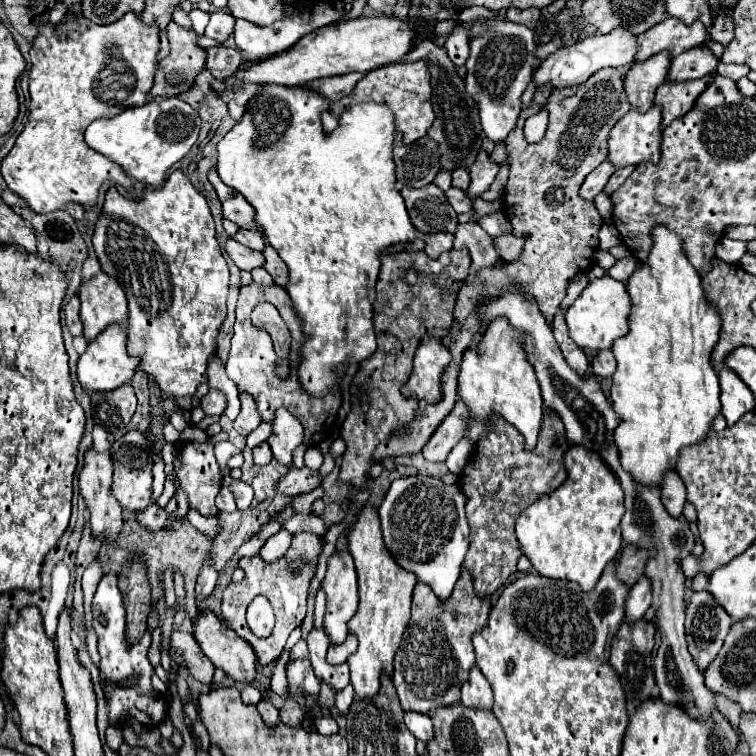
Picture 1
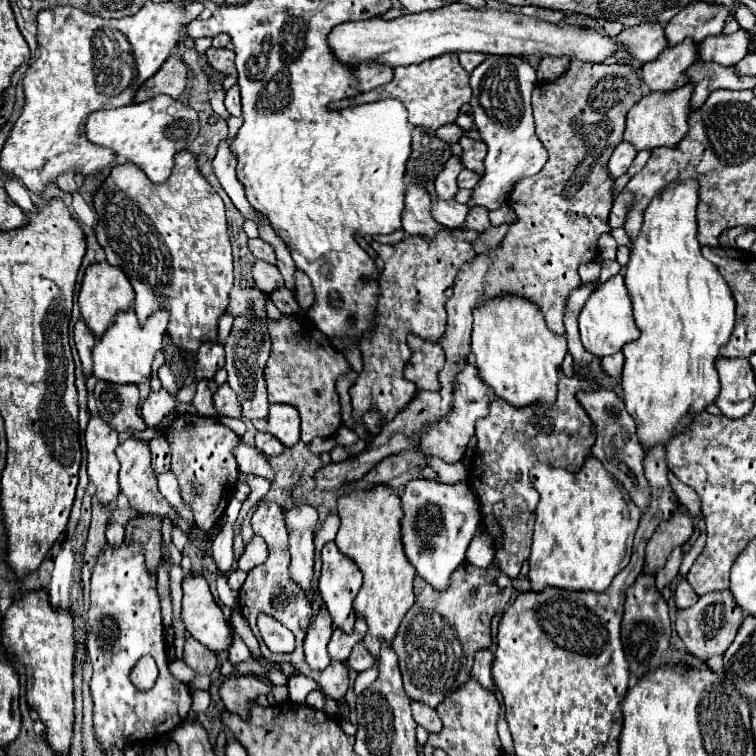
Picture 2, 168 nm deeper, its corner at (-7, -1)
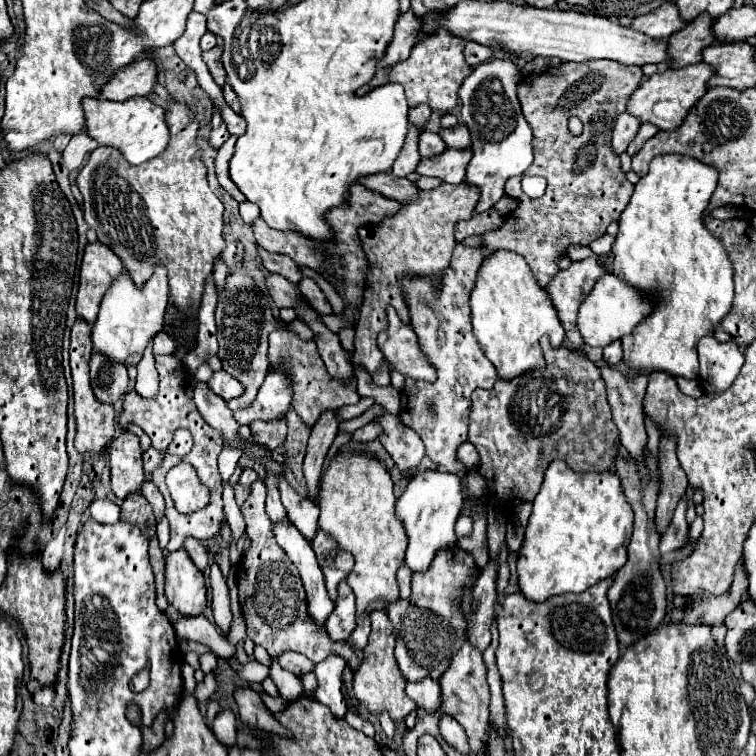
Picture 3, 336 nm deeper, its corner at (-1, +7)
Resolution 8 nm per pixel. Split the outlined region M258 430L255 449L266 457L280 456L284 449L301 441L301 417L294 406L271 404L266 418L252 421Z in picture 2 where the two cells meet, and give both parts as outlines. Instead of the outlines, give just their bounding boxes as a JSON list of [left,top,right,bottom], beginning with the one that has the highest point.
[[252,404,301,447],[255,431,287,457]]

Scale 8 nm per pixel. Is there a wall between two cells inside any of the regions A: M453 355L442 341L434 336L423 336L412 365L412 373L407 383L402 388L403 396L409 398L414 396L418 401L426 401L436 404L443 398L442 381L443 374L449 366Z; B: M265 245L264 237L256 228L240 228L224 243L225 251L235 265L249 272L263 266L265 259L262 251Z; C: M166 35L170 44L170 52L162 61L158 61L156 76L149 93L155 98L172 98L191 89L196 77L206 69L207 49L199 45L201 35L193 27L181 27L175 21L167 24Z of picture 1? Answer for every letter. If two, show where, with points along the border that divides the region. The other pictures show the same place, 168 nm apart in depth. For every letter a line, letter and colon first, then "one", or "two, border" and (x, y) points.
A: one
B: two, border (232, 237), (247, 246), (261, 252)
C: one

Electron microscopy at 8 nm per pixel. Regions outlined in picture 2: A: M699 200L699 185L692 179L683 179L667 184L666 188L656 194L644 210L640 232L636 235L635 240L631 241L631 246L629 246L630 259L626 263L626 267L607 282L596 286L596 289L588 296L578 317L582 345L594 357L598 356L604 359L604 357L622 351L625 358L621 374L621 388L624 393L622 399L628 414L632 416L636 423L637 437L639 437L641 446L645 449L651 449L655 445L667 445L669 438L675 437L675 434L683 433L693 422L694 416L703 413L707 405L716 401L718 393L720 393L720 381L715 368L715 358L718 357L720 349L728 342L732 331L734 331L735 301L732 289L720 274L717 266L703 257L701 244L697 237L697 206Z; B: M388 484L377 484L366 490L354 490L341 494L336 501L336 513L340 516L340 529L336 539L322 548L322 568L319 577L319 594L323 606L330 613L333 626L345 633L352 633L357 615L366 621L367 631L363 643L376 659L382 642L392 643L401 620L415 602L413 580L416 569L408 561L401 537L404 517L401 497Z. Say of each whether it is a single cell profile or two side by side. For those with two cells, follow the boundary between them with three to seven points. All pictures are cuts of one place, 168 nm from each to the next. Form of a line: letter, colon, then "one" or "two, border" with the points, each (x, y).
A: two, border (622, 272), (638, 330), (637, 338), (627, 343), (622, 350)
B: two, border (334, 541), (335, 545), (353, 561), (362, 575), (361, 586), (352, 603), (356, 615)

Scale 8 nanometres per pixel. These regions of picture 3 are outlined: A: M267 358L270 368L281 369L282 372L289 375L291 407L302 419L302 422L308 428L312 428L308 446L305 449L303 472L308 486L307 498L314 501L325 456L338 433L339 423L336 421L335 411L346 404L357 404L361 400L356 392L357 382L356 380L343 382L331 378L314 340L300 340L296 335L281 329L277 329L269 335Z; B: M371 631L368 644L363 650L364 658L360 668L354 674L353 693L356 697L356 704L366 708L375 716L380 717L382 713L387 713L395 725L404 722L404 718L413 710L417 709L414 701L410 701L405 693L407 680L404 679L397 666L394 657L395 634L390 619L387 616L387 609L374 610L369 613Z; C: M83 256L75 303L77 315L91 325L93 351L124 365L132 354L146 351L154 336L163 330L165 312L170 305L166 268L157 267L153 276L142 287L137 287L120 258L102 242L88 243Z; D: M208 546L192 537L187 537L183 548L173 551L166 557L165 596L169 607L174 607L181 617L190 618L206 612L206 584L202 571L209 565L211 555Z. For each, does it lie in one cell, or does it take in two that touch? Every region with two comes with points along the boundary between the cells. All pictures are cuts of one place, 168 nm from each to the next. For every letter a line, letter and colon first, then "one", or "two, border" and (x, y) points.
A: two, border (334, 411), (329, 409), (324, 411), (317, 418), (313, 427)
B: one
C: two, border (124, 270), (101, 298), (97, 317), (93, 325)
D: two, border (183, 546), (191, 561), (201, 571)

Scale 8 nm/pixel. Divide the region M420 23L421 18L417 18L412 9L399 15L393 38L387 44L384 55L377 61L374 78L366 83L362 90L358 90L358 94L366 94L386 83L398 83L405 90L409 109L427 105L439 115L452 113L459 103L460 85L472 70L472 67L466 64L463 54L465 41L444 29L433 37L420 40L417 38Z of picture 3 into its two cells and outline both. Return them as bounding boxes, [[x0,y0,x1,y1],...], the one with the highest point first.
[[377,9,421,68],[358,29,472,115]]

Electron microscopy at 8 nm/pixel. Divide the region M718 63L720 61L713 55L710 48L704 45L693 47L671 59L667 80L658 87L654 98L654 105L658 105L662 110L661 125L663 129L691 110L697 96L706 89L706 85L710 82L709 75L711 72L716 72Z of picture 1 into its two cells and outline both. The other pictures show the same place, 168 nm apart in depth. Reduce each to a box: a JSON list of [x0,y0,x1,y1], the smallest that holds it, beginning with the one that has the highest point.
[[667,46,720,83],[654,75,709,128]]

